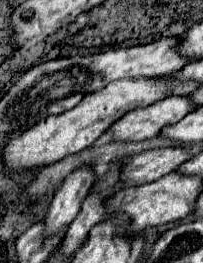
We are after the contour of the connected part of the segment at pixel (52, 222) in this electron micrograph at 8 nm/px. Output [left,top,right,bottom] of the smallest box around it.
[45,165,95,233]

